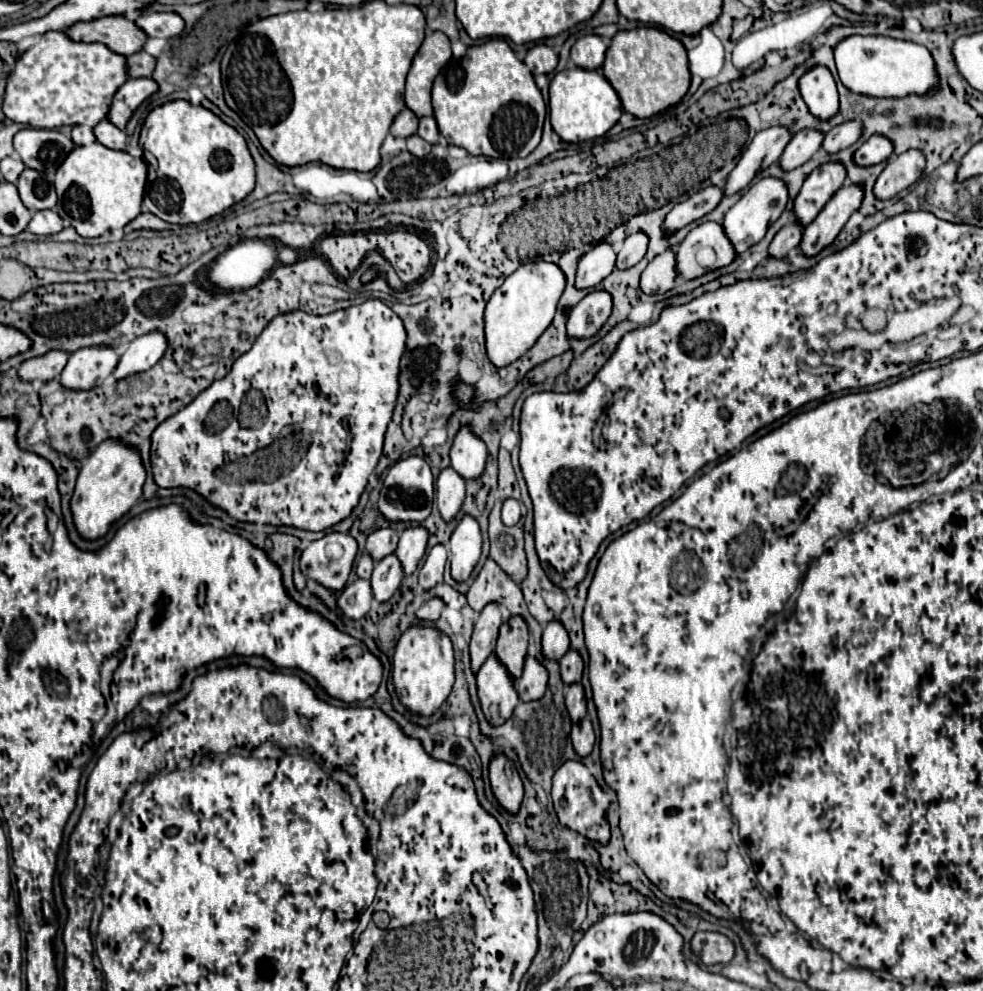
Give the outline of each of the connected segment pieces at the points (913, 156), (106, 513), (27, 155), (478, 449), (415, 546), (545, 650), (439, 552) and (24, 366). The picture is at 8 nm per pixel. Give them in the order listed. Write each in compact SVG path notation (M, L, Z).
M905 151L887 161L887 167L881 171L873 185L873 195L877 199L891 199L899 191L913 185L925 169L925 155L921 151Z
M105 441L105 445L99 445L81 463L77 485L71 497L71 513L77 533L87 541L105 537L111 525L123 515L127 515L127 511L141 497L141 487L145 483L145 469L141 461L125 461L125 457L129 457L129 451L133 449L125 449L125 445L121 445L119 441Z
M21 129L13 139L21 161L39 173L55 175L65 157L73 151L73 141L55 129Z
M463 427L453 439L451 447L451 467L465 479L479 479L485 471L487 447L485 443L471 433L469 427Z
M409 527L401 533L395 555L405 575L411 575L419 567L425 549L427 549L427 531L423 527Z
M551 621L543 629L543 639L541 639L541 653L545 659L559 661L565 653L569 651L569 635L563 629L559 621Z
M435 545L429 551L429 555L427 555L427 559L425 559L425 563L423 563L421 571L419 571L419 585L421 585L421 589L429 591L439 581L443 581L445 563L447 563L447 549L445 549L445 545Z
M53 351L53 353L47 353L45 357L35 357L35 359L27 359L25 363L21 363L21 367L17 369L19 373L19 379L21 381L41 381L41 383L47 383L55 377L59 377L61 369L65 367L67 363L67 353L65 351Z

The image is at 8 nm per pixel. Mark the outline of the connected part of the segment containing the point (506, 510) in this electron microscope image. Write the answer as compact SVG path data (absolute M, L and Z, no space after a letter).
M507 499L503 503L503 523L505 525L517 525L519 523L519 517L521 517L521 509L519 509L519 501L513 501L513 499Z

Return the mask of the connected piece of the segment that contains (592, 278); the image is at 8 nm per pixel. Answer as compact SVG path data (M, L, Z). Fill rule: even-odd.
M609 243L597 245L593 251L589 251L577 267L575 275L575 287L577 289L593 289L597 287L613 269L615 269L617 253Z

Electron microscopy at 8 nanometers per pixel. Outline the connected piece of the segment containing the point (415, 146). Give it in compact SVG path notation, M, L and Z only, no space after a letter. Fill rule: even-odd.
M411 135L411 137L407 137L407 149L409 149L411 155L421 159L431 151L431 145L425 139L421 139L419 135Z

